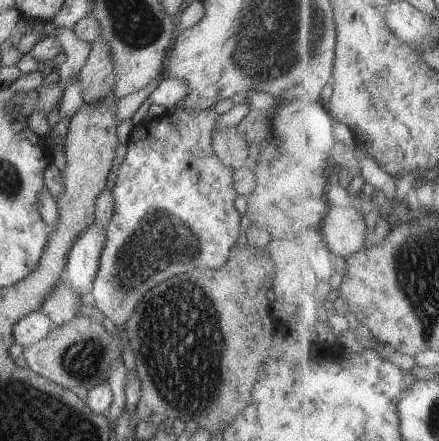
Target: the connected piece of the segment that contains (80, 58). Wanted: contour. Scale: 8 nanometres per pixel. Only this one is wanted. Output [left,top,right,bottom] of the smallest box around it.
[54,27,92,93]

